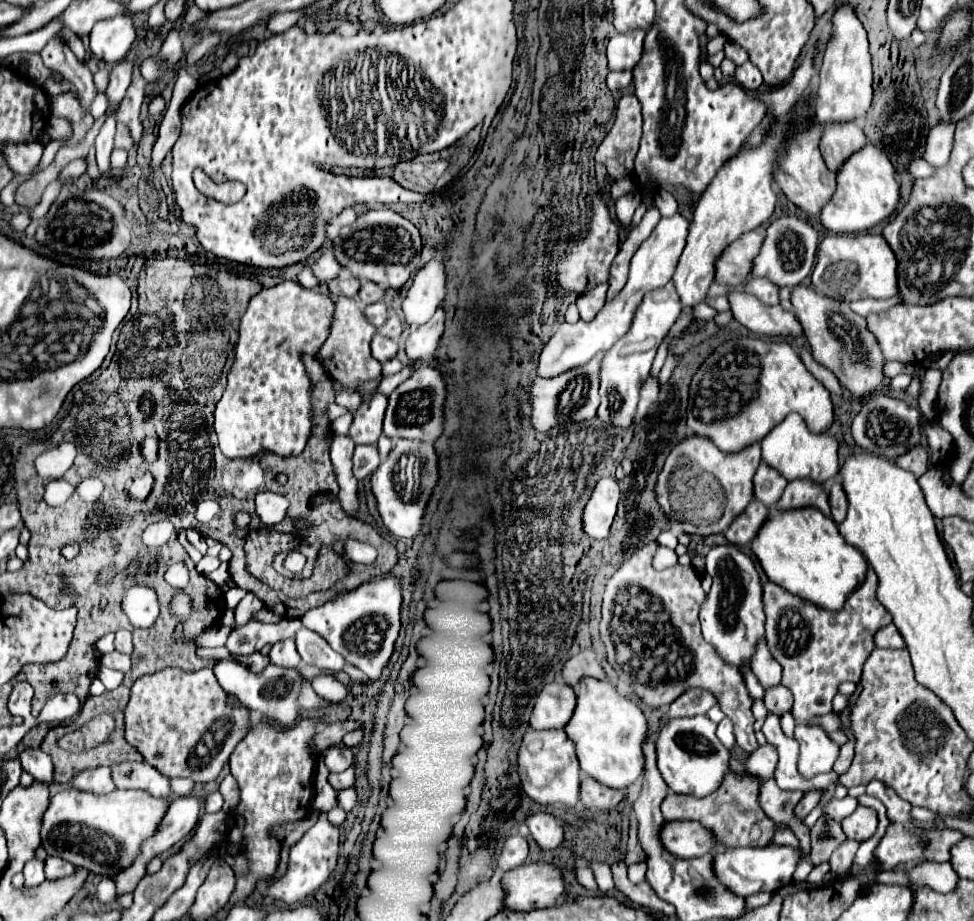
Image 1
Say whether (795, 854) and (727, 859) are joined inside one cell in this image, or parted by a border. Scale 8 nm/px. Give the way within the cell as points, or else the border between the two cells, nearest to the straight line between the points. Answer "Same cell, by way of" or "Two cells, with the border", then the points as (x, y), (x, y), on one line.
Same cell, by way of (778, 869), (727, 858)

